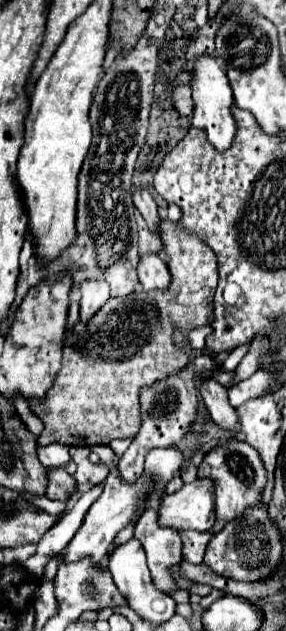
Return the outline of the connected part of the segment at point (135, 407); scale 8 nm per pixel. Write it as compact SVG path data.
M161 219L159 235L163 241L163 251L169 259L171 271L171 287L167 291L143 291L131 293L125 297L109 299L87 323L77 321L77 325L65 331L63 339L63 367L55 377L53 387L47 391L43 401L31 401L31 411L43 421L45 429L39 435L39 445L63 443L71 445L109 445L113 439L129 439L139 433L139 395L143 387L151 387L157 379L167 379L167 375L175 375L181 371L191 355L191 345L185 349L187 333L197 325L211 323L211 303L213 303L213 275L217 275L215 253L201 239L195 239L191 231L179 227L169 219Z

